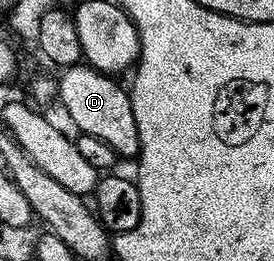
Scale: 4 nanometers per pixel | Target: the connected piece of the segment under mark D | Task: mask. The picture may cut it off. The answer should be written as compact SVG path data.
M88 65L64 68L60 75L61 80L58 78L55 83L56 98L61 98L62 109L69 114L70 121L78 127L76 130L80 134L107 141L122 160L132 160L141 154L130 92L126 88L124 91L114 76L105 75Z

